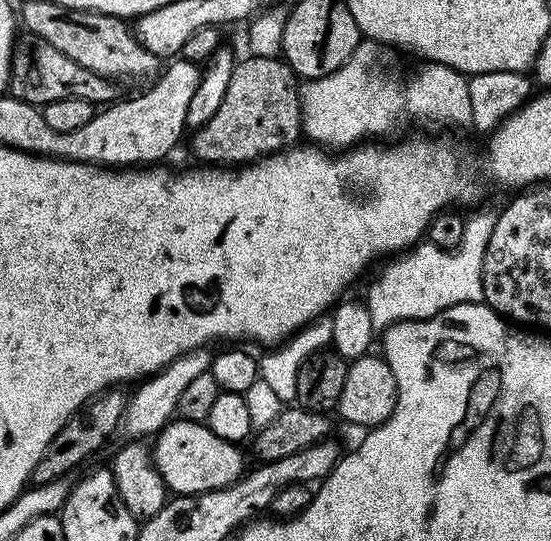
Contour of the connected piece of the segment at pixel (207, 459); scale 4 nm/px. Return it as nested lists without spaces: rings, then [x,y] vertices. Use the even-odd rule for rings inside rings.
[[[174,418],[157,433],[157,449],[151,455],[161,471],[166,489],[178,496],[194,496],[235,483],[246,471],[245,456],[238,445],[219,438],[200,420]]]

